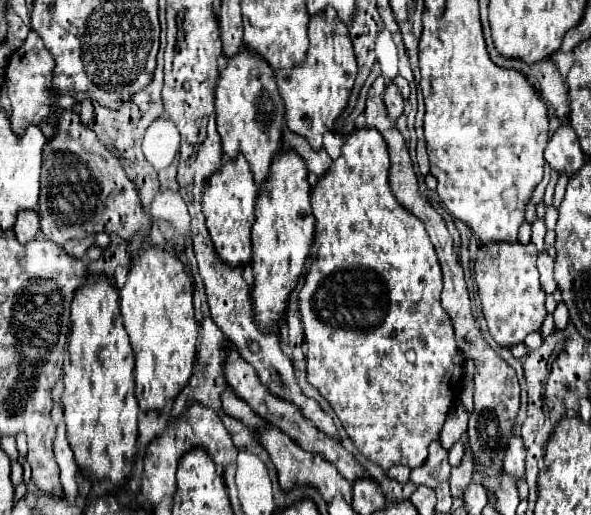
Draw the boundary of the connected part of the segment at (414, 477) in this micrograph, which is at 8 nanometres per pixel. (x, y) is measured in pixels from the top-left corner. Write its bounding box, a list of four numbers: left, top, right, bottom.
[410,441,450,489]

